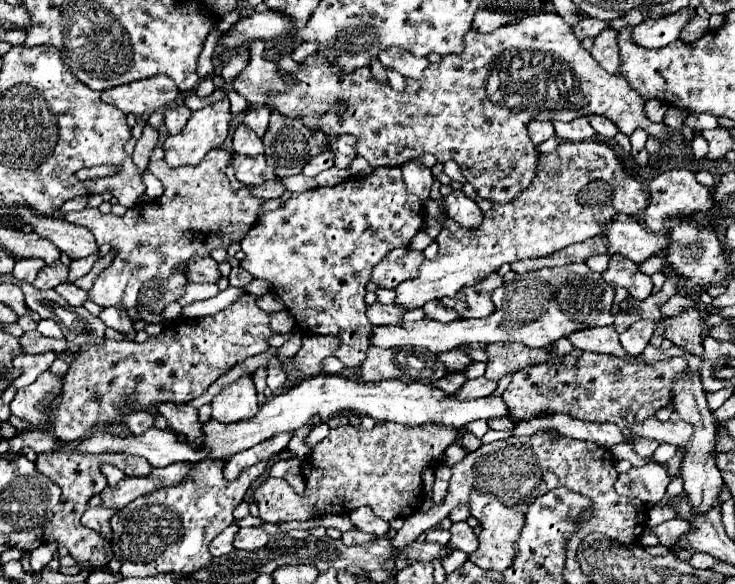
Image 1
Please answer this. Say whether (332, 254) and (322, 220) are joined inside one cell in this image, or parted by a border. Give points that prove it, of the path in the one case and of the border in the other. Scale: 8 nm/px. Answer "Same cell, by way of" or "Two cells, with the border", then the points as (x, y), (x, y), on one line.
Same cell, by way of (322, 249)

